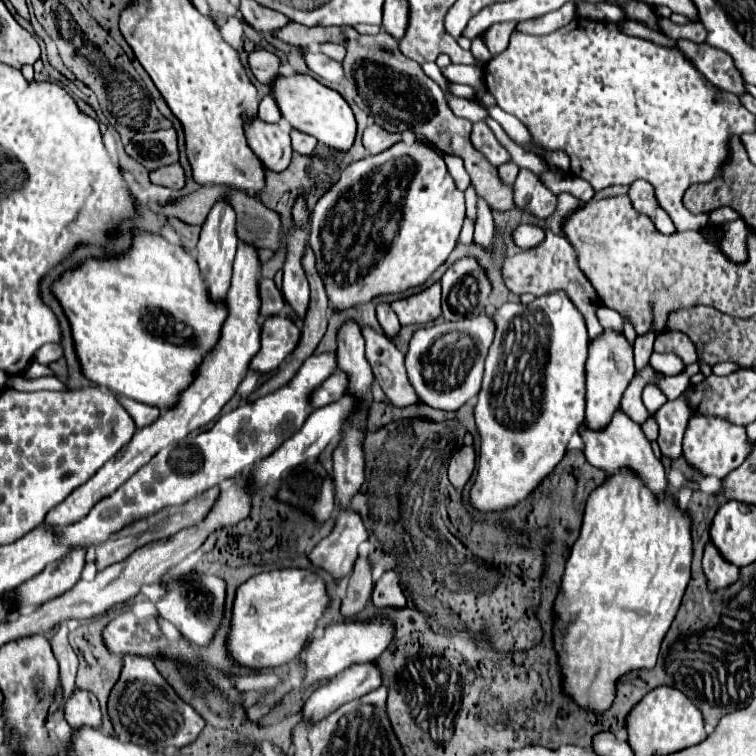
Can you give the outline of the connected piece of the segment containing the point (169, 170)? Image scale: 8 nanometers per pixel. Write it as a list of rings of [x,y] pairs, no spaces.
[[[180,164],[156,168],[156,170],[150,170],[150,180],[152,180],[152,184],[166,186],[170,190],[180,190],[184,186],[184,170]]]

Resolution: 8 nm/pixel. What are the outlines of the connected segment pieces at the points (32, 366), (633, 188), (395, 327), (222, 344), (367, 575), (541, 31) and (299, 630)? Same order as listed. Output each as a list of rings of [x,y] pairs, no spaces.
[[[31,361],[26,368],[24,376],[35,379],[40,377],[52,377],[55,375],[48,366],[39,364],[36,361]]]
[[[636,180],[636,184],[630,184],[630,190],[628,190],[628,196],[632,200],[632,206],[640,212],[640,214],[646,214],[658,232],[662,234],[672,234],[676,228],[670,220],[670,216],[656,204],[656,198],[654,198],[654,192],[652,192],[652,186],[646,182],[646,180]]]
[[[378,304],[376,312],[378,312],[378,322],[384,330],[384,336],[388,340],[392,340],[400,330],[400,322],[396,320],[396,314],[392,314],[392,308],[388,304]]]
[[[238,242],[232,286],[226,296],[228,316],[222,324],[220,340],[216,342],[216,348],[208,352],[208,356],[204,358],[204,364],[200,364],[200,368],[196,370],[198,372],[196,380],[192,380],[192,384],[180,394],[180,404],[176,404],[176,408],[172,410],[166,408],[156,422],[144,428],[138,428],[136,436],[132,436],[132,440],[112,460],[108,460],[108,464],[104,464],[104,468],[100,468],[100,472],[96,472],[96,476],[92,476],[88,484],[82,484],[80,488],[76,488],[72,494],[68,494],[68,498],[62,504],[58,504],[56,508],[52,508],[52,512],[48,512],[44,524],[56,524],[56,528],[64,528],[64,524],[76,524],[76,520],[82,520],[96,502],[100,502],[104,496],[110,496],[120,484],[124,484],[124,480],[128,480],[134,472],[138,472],[144,464],[148,464],[148,460],[152,460],[162,448],[182,440],[192,430],[206,426],[220,414],[224,404],[234,396],[238,384],[246,376],[252,356],[260,350],[262,326],[260,326],[258,276],[260,276],[260,262],[258,262],[256,248],[250,244]]]
[[[358,558],[348,580],[348,596],[342,600],[342,614],[354,618],[370,602],[372,594],[372,566],[366,558]]]
[[[573,2],[564,4],[560,9],[549,12],[541,17],[519,22],[516,29],[532,35],[544,35],[560,29],[576,18]]]
[[[280,568],[262,572],[244,582],[234,600],[228,650],[238,664],[252,668],[274,668],[302,654],[318,620],[330,604],[324,580],[312,570]]]

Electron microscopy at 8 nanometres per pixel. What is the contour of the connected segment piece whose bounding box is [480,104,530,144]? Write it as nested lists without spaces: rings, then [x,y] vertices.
[[[480,104],[486,112],[488,112],[488,116],[490,118],[494,118],[502,128],[504,128],[504,132],[514,140],[514,142],[526,142],[526,138],[530,138],[528,136],[528,130],[524,128],[524,124],[520,124],[512,114],[506,114],[504,110],[500,110],[500,108],[496,108],[496,106],[484,106],[484,104]]]

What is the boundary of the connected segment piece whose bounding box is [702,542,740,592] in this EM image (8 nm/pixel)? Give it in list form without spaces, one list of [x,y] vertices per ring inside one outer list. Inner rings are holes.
[[[712,542],[706,544],[702,568],[704,568],[706,580],[708,580],[708,590],[710,592],[718,592],[722,588],[732,586],[738,580],[740,570],[734,568],[734,564],[728,564],[724,558],[720,558],[718,550],[712,548],[712,546],[714,546]]]

